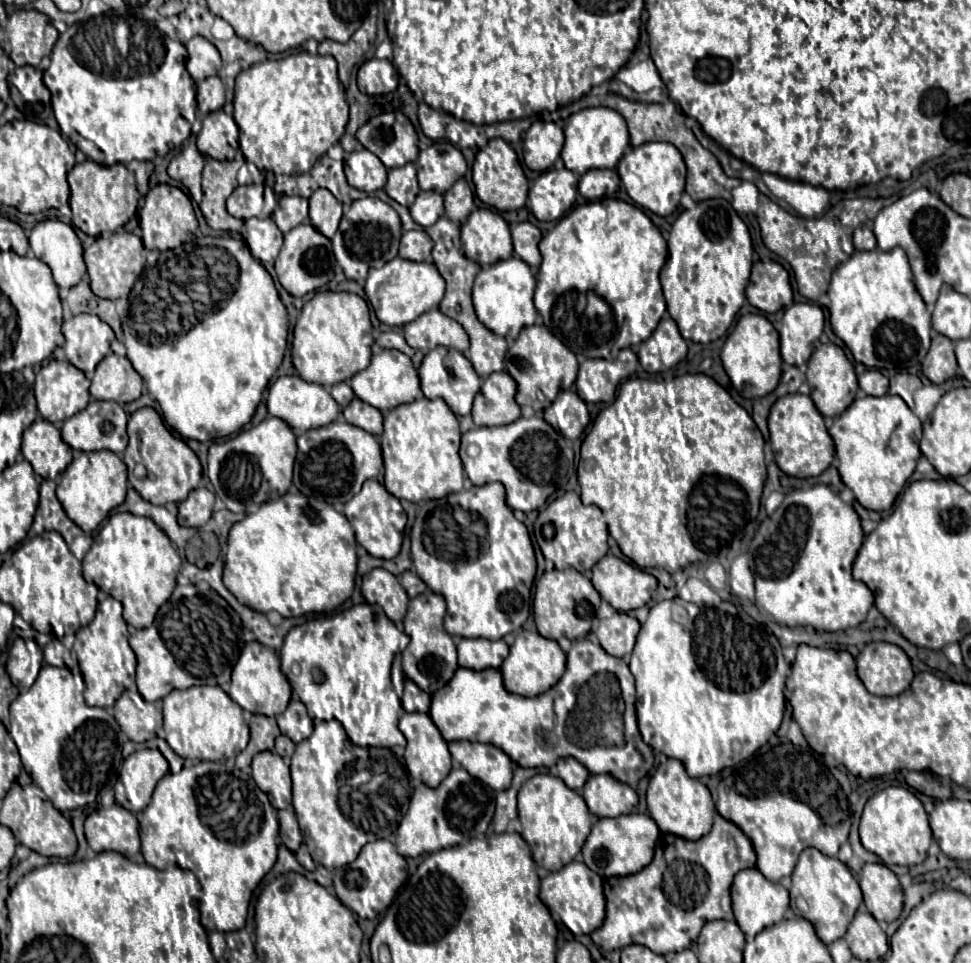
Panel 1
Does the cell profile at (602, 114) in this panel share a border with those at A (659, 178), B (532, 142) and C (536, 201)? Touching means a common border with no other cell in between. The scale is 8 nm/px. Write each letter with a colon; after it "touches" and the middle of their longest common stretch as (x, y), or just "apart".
A: touches (621, 157)
B: touches (563, 144)
C: touches (570, 170)

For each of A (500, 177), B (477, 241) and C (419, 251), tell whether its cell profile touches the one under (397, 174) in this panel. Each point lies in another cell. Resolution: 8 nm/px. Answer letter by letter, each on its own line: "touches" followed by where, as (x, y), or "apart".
A: apart
B: apart
C: apart

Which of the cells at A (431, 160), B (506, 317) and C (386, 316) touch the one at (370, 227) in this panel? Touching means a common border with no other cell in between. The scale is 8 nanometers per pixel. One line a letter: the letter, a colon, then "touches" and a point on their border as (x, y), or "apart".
A: apart
B: apart
C: touches (378, 267)

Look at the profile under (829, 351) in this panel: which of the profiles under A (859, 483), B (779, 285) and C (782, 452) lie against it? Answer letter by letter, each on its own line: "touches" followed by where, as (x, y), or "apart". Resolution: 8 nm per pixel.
A: touches (848, 406)
B: apart
C: touches (815, 405)

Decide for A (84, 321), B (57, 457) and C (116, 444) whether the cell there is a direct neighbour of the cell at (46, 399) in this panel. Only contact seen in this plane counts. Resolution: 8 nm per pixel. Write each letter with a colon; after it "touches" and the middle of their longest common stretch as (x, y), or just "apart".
A: touches (78, 368)
B: touches (48, 420)
C: touches (75, 413)

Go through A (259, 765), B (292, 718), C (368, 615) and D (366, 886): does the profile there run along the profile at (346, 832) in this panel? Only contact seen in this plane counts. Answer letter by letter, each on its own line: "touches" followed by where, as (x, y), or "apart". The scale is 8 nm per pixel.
A: touches (291, 784)
B: touches (312, 728)
C: touches (340, 723)
D: touches (354, 858)

